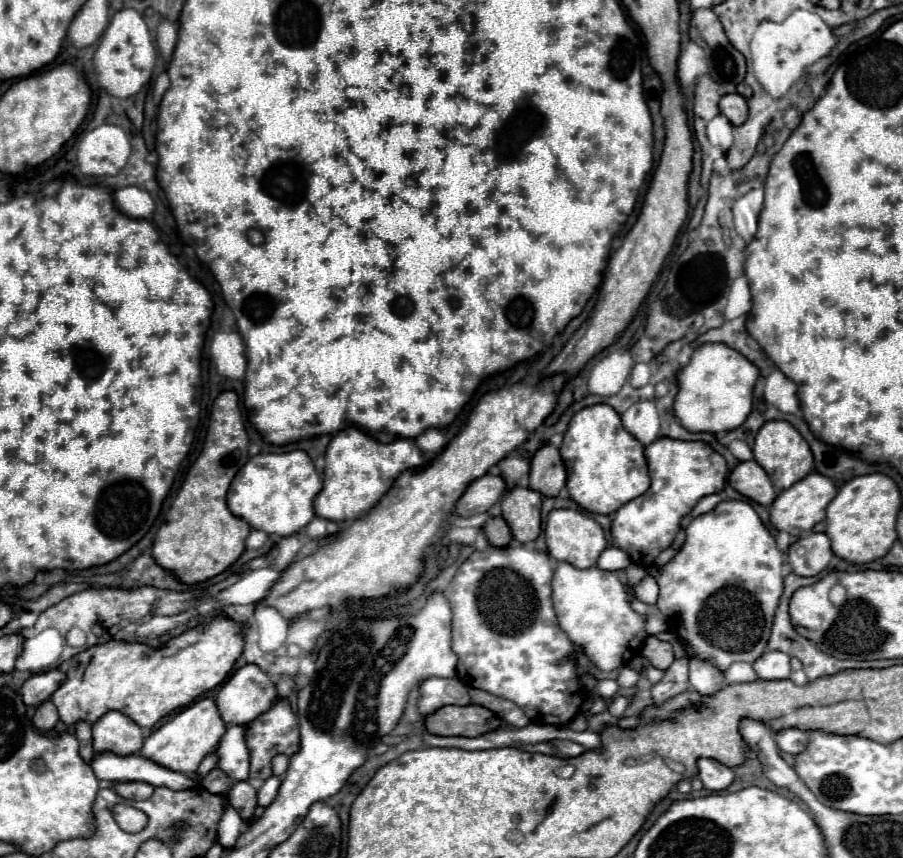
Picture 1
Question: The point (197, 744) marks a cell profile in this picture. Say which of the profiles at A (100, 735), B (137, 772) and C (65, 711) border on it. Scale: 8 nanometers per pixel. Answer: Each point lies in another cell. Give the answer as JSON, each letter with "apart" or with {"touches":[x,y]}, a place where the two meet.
{"A":{"touches":[143,742]},"B":{"touches":[165,766]},"C":{"touches":[183,707]}}

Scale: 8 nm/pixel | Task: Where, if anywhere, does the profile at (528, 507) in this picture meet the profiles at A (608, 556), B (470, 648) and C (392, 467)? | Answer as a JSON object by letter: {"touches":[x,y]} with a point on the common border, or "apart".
{"A":"apart","B":{"touches":[520,543]},"C":"apart"}

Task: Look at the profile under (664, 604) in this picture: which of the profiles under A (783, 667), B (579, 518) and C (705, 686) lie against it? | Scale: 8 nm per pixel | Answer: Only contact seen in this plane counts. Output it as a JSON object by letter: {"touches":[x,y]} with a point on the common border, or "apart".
{"A":{"touches":[758,656]},"B":"apart","C":{"touches":[709,662]}}

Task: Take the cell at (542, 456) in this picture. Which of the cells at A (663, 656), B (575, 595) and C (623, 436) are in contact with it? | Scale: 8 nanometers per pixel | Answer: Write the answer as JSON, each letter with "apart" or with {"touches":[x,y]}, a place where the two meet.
{"A":"apart","B":"apart","C":{"touches":[564,467]}}

